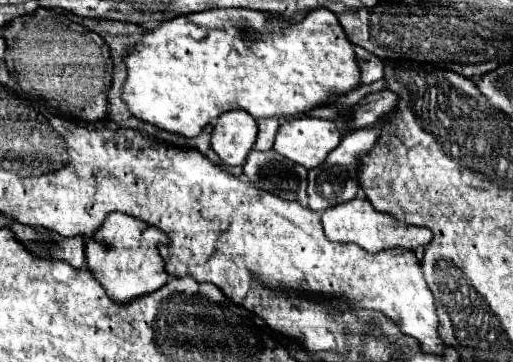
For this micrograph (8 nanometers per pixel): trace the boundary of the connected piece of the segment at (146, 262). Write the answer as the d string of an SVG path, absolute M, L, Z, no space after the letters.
M107 214L103 228L97 230L95 238L87 238L85 256L87 268L101 282L105 292L115 302L131 302L137 296L151 294L167 284L169 274L165 272L165 262L159 254L161 240L169 240L159 228L125 214Z

